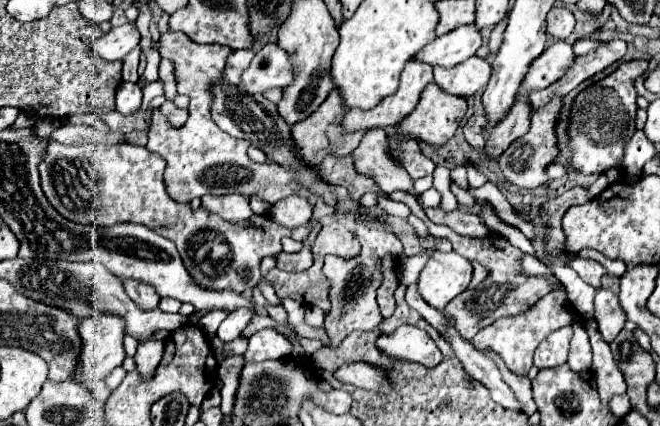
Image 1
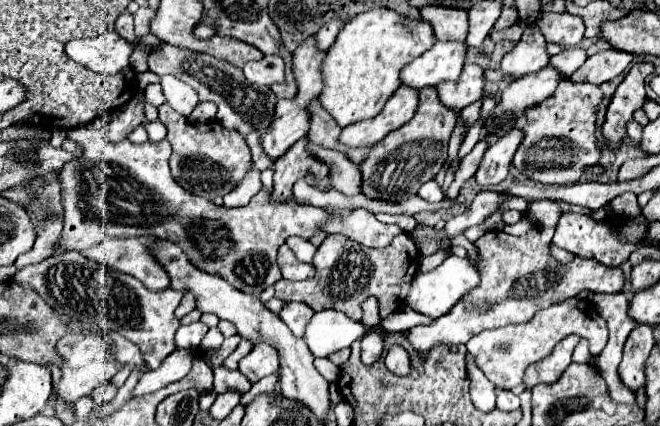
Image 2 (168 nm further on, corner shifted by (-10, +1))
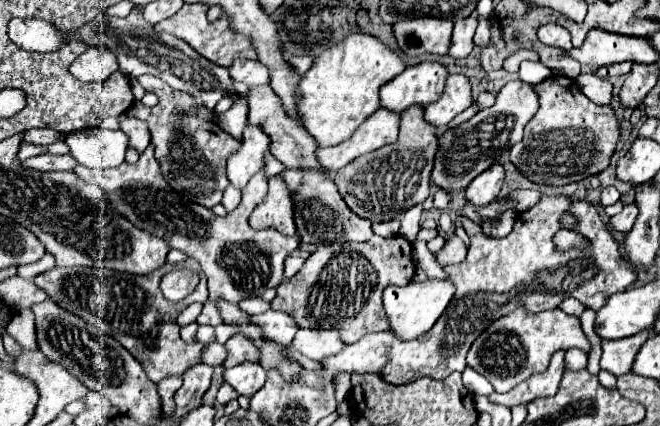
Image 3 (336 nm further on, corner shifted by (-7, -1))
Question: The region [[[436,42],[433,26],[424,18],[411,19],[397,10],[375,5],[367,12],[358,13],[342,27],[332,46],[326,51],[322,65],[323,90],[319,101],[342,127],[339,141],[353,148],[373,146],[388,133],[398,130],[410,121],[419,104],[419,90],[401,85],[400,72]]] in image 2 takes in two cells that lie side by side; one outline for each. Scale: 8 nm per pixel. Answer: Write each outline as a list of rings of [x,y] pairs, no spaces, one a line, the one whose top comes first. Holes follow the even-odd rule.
[[[378,5],[371,7],[367,12],[358,13],[347,21],[334,44],[326,51],[325,62],[322,65],[323,90],[319,94],[318,103],[342,129],[353,125],[354,122],[374,118],[401,85],[402,69],[432,48],[435,42],[433,26],[424,18],[413,20],[397,10]]]
[[[400,85],[378,115],[344,127],[339,141],[351,149],[374,147],[374,144],[380,142],[388,133],[398,130],[410,121],[418,104],[419,90]]]

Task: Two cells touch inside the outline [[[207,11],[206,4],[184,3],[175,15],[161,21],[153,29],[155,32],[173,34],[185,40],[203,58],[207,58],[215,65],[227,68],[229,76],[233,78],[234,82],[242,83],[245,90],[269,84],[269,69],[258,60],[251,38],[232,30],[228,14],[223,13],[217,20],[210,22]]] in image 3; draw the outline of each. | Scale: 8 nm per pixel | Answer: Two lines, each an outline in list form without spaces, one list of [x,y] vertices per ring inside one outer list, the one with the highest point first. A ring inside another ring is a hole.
[[[184,3],[175,15],[161,21],[153,27],[155,32],[165,32],[185,40],[203,58],[207,58],[215,65],[228,68],[236,59],[258,59],[255,46],[244,34],[232,30],[228,14],[221,14],[217,20],[210,22],[208,19],[208,6],[200,3]]]
[[[236,59],[229,65],[227,71],[234,82],[242,83],[245,90],[264,86],[270,82],[269,69],[258,59]]]

